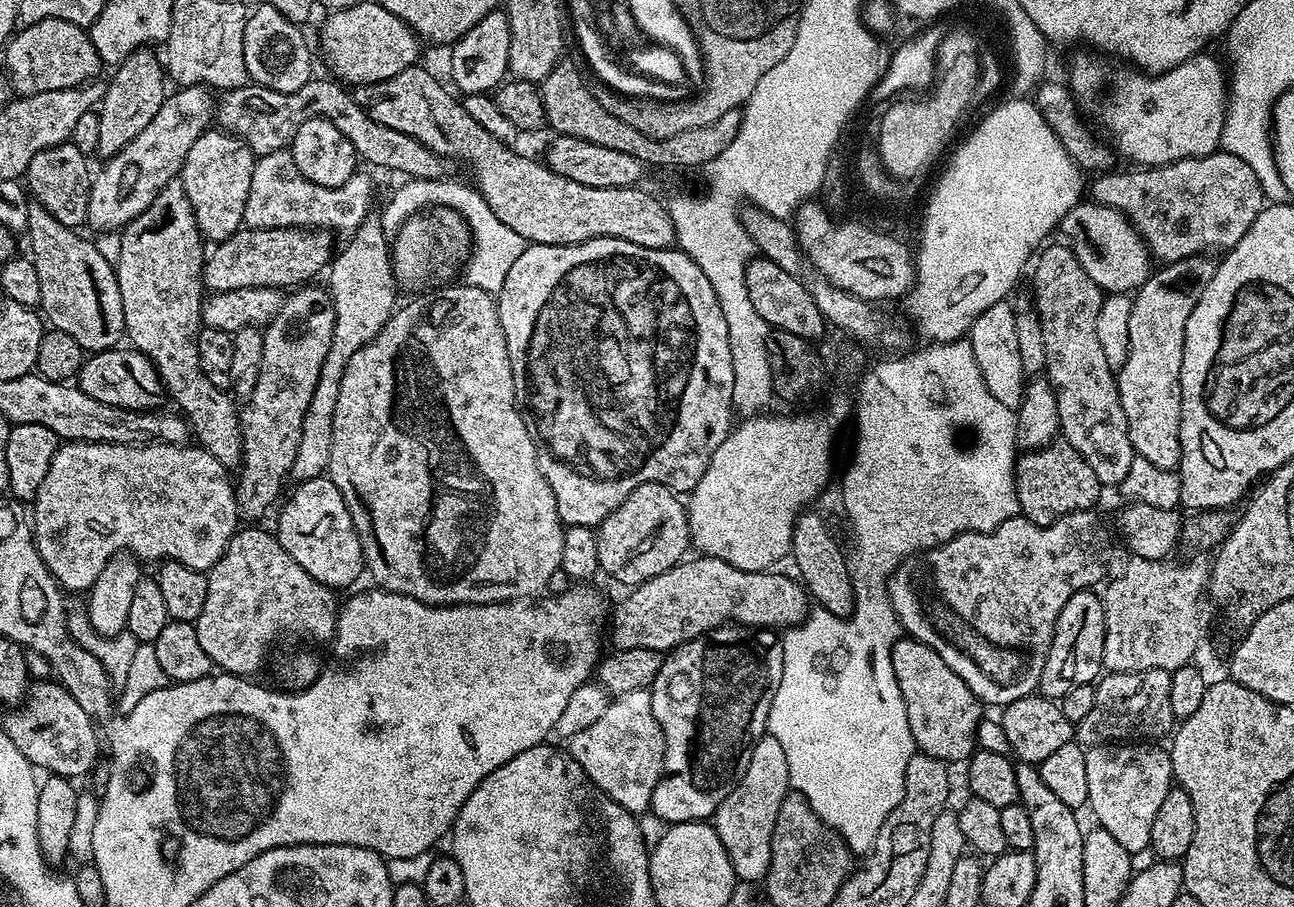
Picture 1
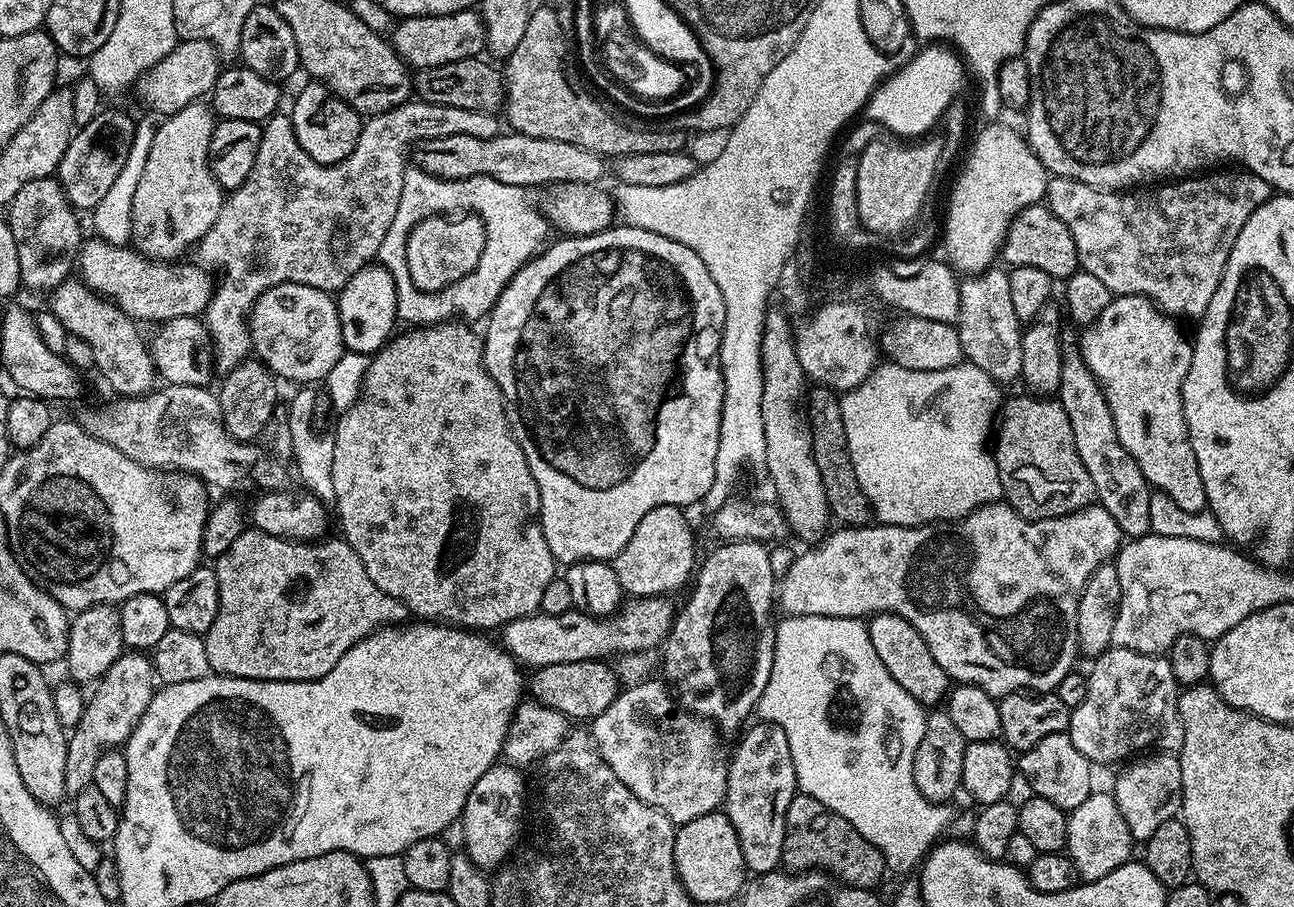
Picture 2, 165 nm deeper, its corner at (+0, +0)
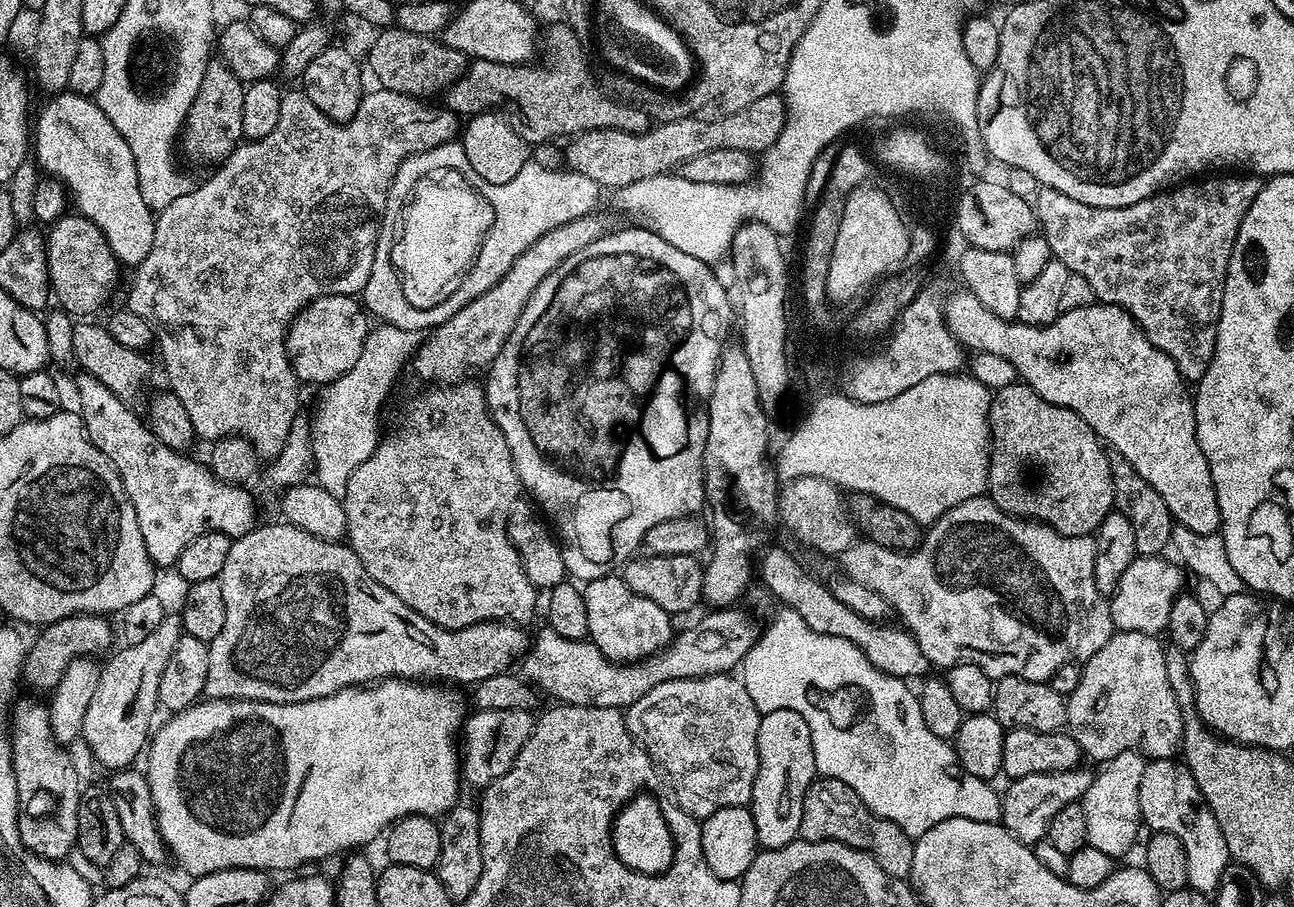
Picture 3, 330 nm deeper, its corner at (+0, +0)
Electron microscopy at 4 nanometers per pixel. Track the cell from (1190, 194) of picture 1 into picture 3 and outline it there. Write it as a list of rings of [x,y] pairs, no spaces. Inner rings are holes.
[[[1212,174],[1207,178],[1196,178],[1191,182],[1169,187],[1142,202],[1134,202],[1130,206],[1121,208],[1086,206],[1086,202],[1078,202],[1078,198],[1070,198],[1053,188],[1041,187],[1034,197],[1034,211],[1039,231],[1049,243],[1051,255],[1064,263],[1069,272],[1086,278],[1086,282],[1090,282],[1099,303],[1113,304],[1126,309],[1135,318],[1137,326],[1148,335],[1150,342],[1166,354],[1170,354],[1174,366],[1178,366],[1185,381],[1198,382],[1202,378],[1202,374],[1206,374],[1206,370],[1210,366],[1210,358],[1216,349],[1216,327],[1218,318],[1222,314],[1224,279],[1230,266],[1230,254],[1234,250],[1234,242],[1238,238],[1238,226],[1242,226],[1242,218],[1246,218],[1246,210],[1250,210],[1250,202],[1254,202],[1254,198],[1258,198],[1261,183],[1261,177],[1255,174]]]

